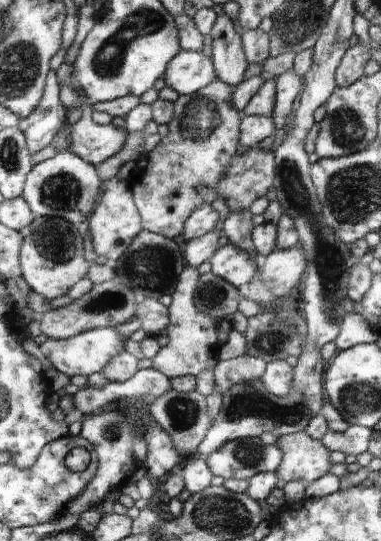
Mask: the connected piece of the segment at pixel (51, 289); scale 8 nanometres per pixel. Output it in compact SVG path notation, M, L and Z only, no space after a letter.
M38 217L31 222L31 234L23 237L22 252L19 260L24 280L29 288L43 299L54 300L64 296L68 290L88 274L88 260L84 260L84 238L68 224L67 219L60 217Z

